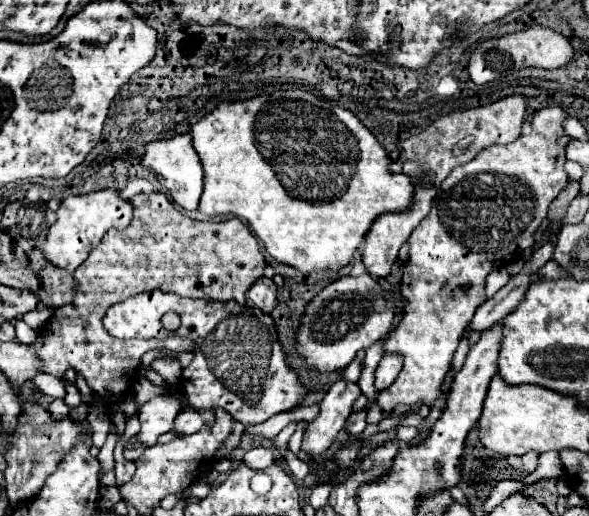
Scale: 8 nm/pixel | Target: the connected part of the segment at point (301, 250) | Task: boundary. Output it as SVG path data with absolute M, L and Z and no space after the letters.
M307 90L297 92L301 92L299 100L273 100L271 96L261 94L249 100L221 102L193 124L191 134L185 132L149 142L141 166L153 170L157 180L171 192L171 198L185 210L195 210L199 206L207 216L231 214L243 218L277 262L291 264L303 274L325 268L339 270L351 262L353 252L379 214L409 208L413 184L409 176L389 172L387 152L353 112L325 98L317 98Z

